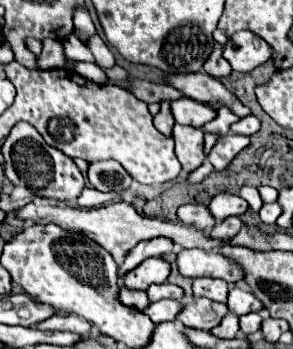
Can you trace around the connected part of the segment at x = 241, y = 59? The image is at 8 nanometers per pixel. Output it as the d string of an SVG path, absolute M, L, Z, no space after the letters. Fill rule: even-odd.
M251 31L235 33L223 47L223 57L231 63L233 71L251 71L271 59L271 47Z

